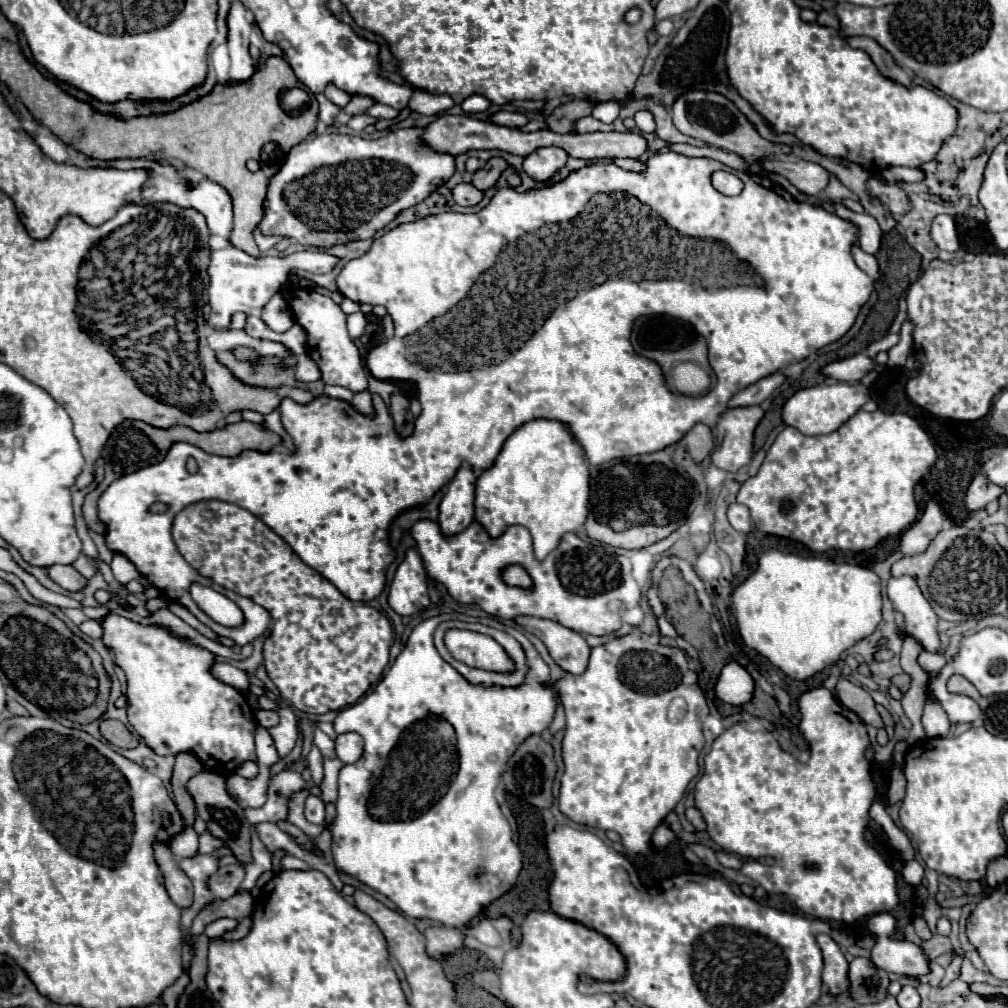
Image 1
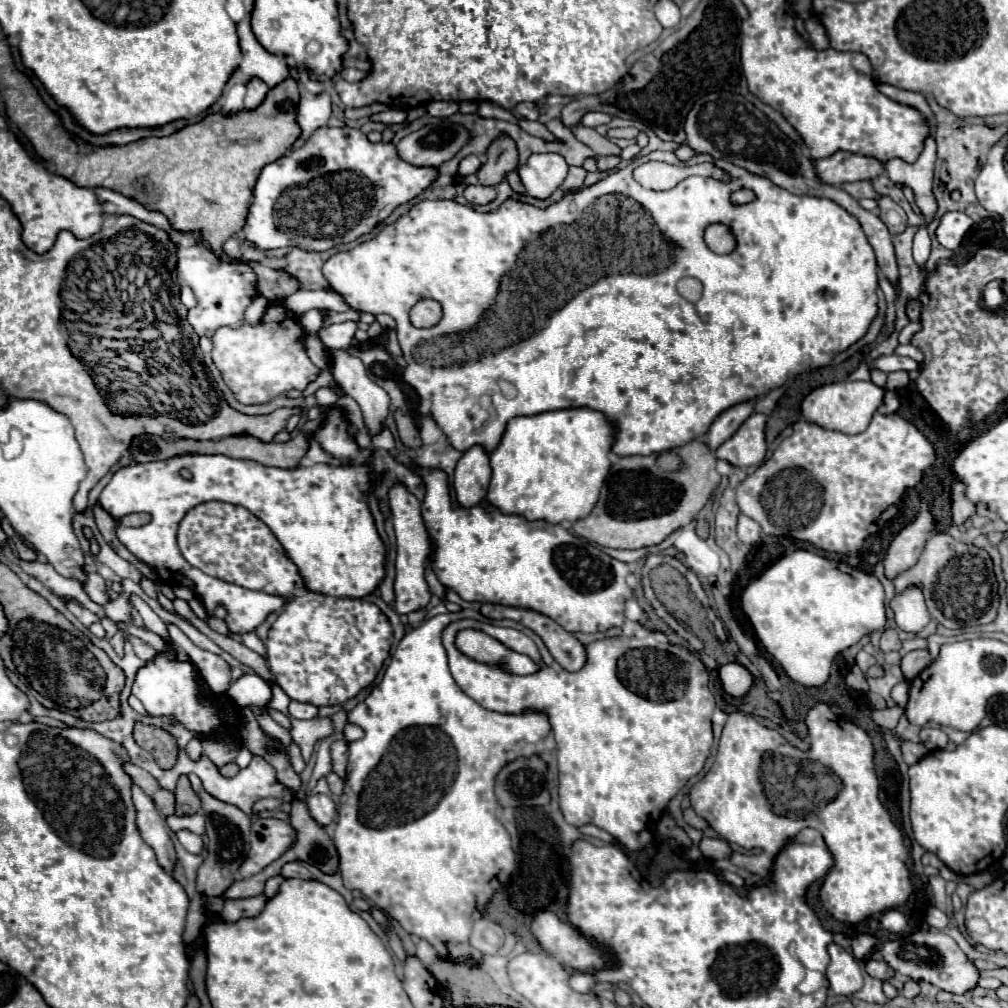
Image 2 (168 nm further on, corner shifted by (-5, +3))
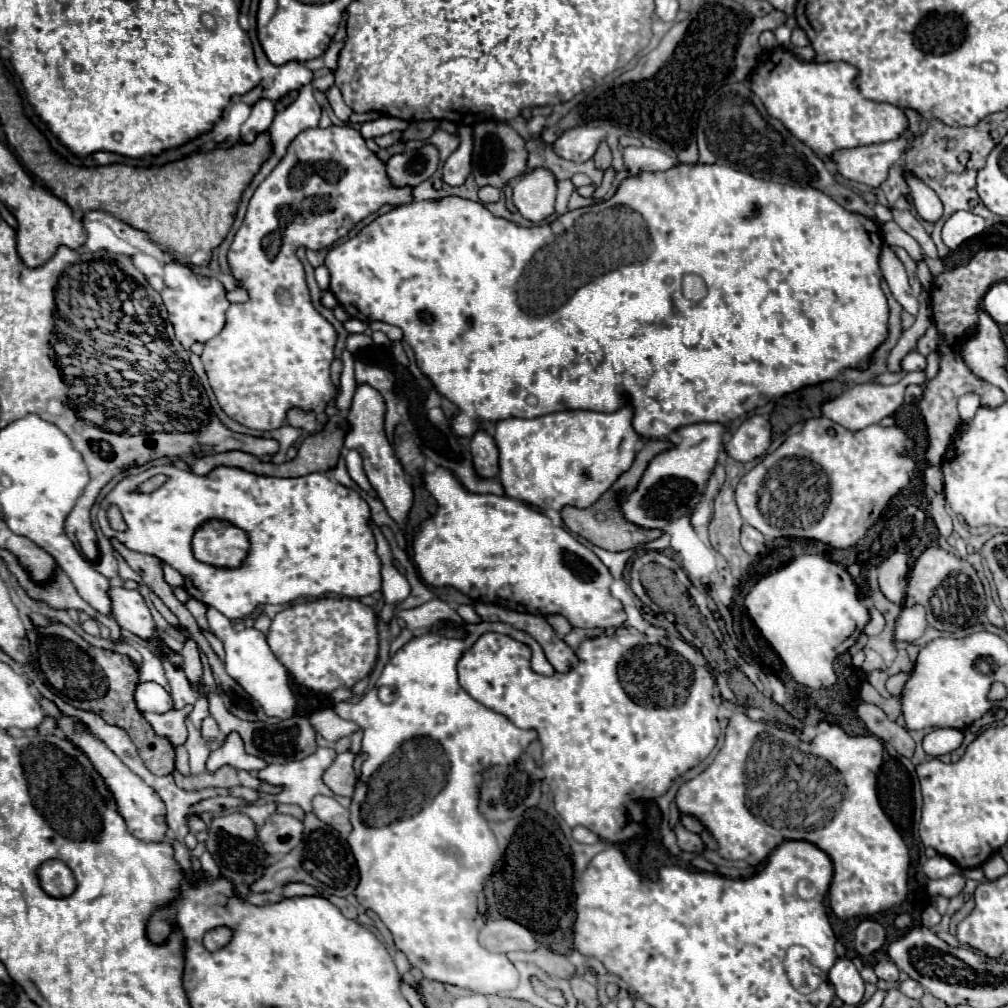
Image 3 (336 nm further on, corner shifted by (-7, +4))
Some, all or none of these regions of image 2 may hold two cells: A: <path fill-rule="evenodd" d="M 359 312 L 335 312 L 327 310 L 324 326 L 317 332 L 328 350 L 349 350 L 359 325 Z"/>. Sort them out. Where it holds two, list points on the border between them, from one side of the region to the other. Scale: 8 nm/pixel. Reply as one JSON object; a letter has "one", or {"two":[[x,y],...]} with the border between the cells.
{"A":{"two":[[357,322],[346,320],[324,326]]}}

